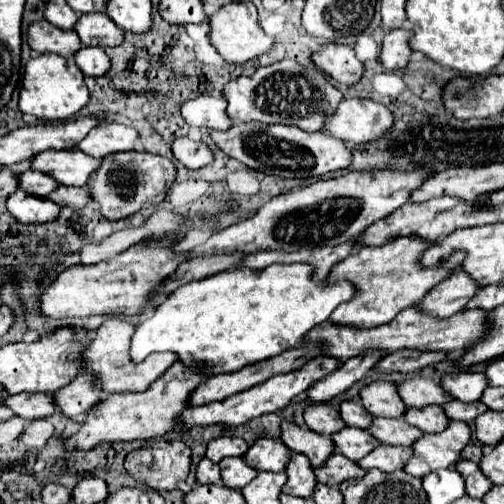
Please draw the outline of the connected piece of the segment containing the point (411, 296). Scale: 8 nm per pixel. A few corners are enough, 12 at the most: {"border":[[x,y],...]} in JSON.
{"border":[[413,235],[345,257],[329,281],[357,297],[331,321],[389,323],[465,261],[453,251],[433,267],[433,243]]}

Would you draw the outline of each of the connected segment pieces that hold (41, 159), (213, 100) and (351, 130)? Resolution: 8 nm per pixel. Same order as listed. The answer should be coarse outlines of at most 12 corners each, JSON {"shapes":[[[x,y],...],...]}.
{"shapes":[[[79,149],[37,153],[31,169],[81,187],[97,161]],[[201,95],[181,103],[191,127],[227,129],[223,97]],[[343,99],[323,131],[367,143],[393,125],[369,99]]]}

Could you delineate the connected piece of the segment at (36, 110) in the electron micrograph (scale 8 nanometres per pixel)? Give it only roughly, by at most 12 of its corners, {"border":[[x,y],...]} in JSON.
{"border":[[31,57],[19,109],[67,119],[89,101],[73,59]]}

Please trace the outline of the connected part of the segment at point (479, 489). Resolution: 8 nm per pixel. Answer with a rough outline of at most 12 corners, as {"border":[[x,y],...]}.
{"border":[[473,461],[453,467],[465,479],[469,497],[481,499],[493,483]]}

